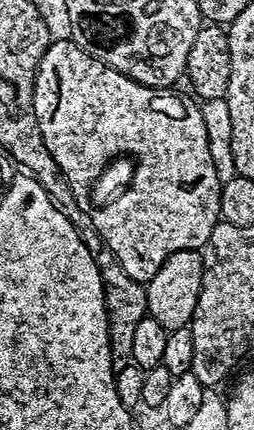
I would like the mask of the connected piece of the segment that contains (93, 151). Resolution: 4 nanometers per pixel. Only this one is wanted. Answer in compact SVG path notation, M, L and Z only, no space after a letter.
M54 39L51 40L50 45L44 51L44 55L38 64L38 70L34 73L34 114L36 115L36 123L40 127L40 135L44 139L44 147L48 147L48 155L52 155L52 159L56 159L56 163L60 167L64 179L70 184L70 189L74 192L75 198L82 199L82 197L89 198L91 196L95 181L106 170L106 166L111 161L117 161L121 156L129 157L133 161L134 174L129 187L119 197L108 202L107 205L93 210L95 212L94 229L102 236L101 244L109 249L110 254L117 259L120 267L129 277L143 283L150 281L152 275L156 275L156 271L160 271L162 264L172 255L176 255L176 251L201 250L202 246L208 243L208 235L212 235L212 231L218 225L222 215L220 211L222 182L219 181L216 175L216 167L212 163L212 151L208 151L208 131L202 118L202 110L197 104L189 105L184 98L177 97L174 91L170 89L153 89L128 79L128 75L100 63L100 59L85 53L75 41Z

